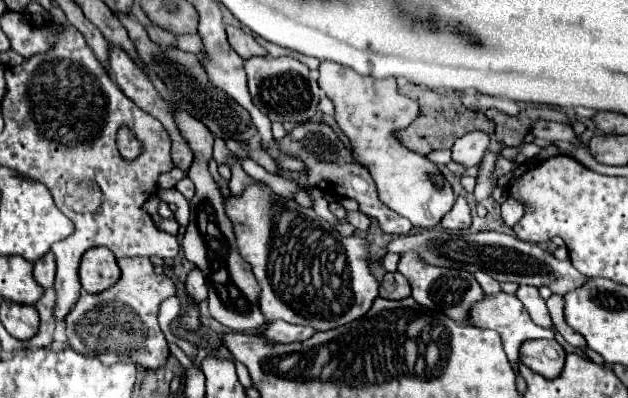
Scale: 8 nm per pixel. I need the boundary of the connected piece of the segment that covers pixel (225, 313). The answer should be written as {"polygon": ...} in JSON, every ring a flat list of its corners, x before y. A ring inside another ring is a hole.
{"polygon":[[175,106,175,118,177,118,179,130,183,130,185,140,189,142,189,146,195,154,195,160,187,174,195,184,195,196,189,202,191,222,183,236,185,258,203,272,207,288,209,288,209,300,207,300,209,312,217,322,221,322,223,326,227,326,235,332,259,330,265,324,265,318,263,318,263,314,259,310,259,302,257,302,259,286,251,272,251,266,237,252,233,224,227,218,225,208,223,208,223,196,219,192,219,186,215,184,215,180,211,178,211,174,207,170,207,160,211,158,211,150,213,150,213,136,211,136,211,132,207,132,207,128,203,124,199,124,199,120,185,114,177,106]]}

